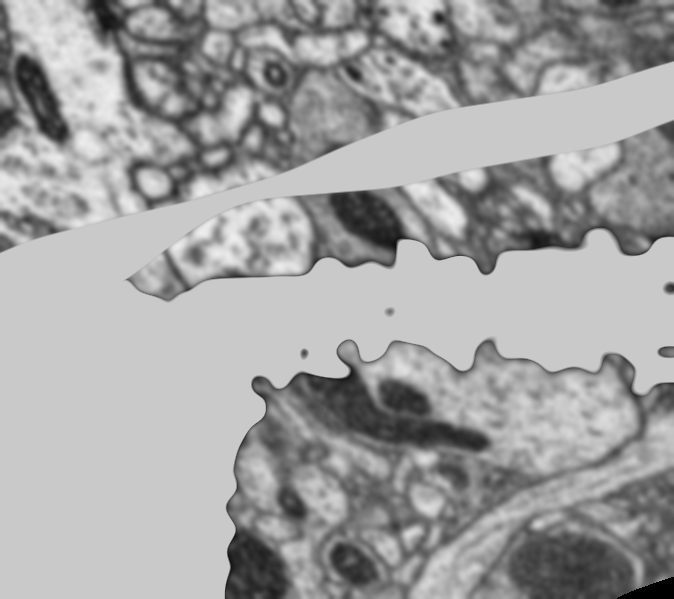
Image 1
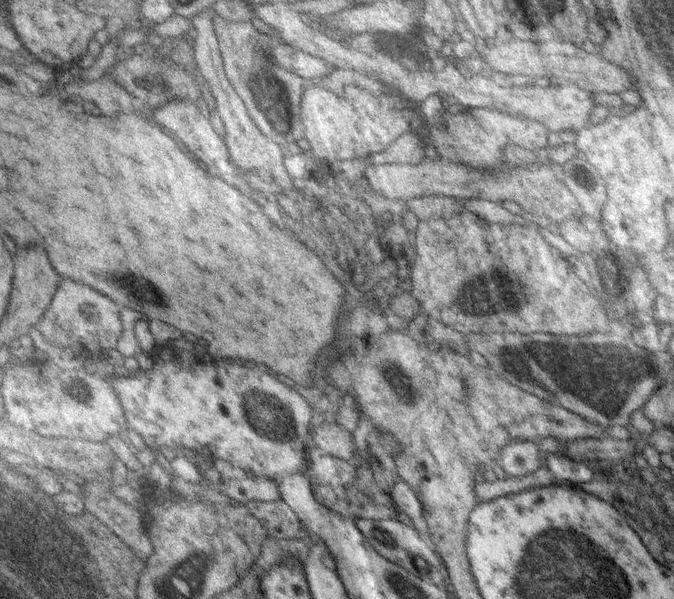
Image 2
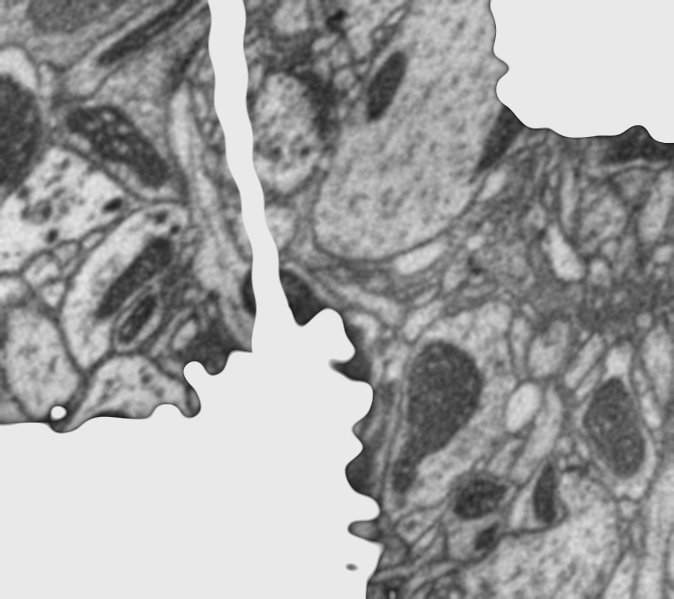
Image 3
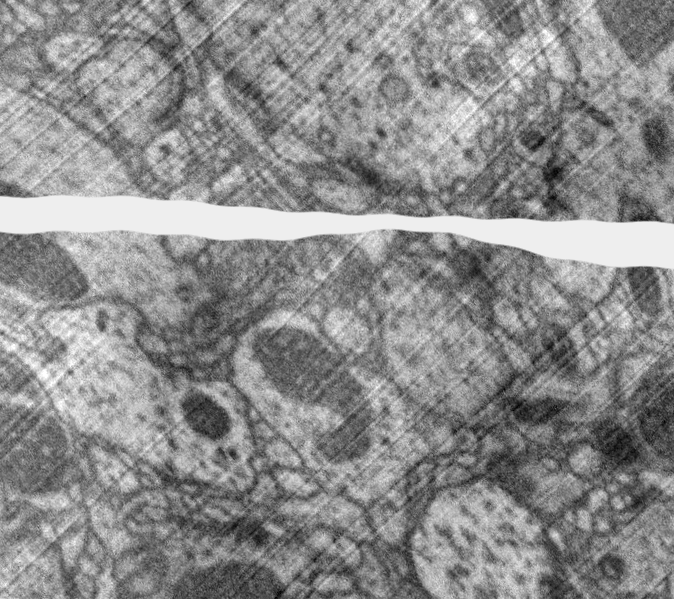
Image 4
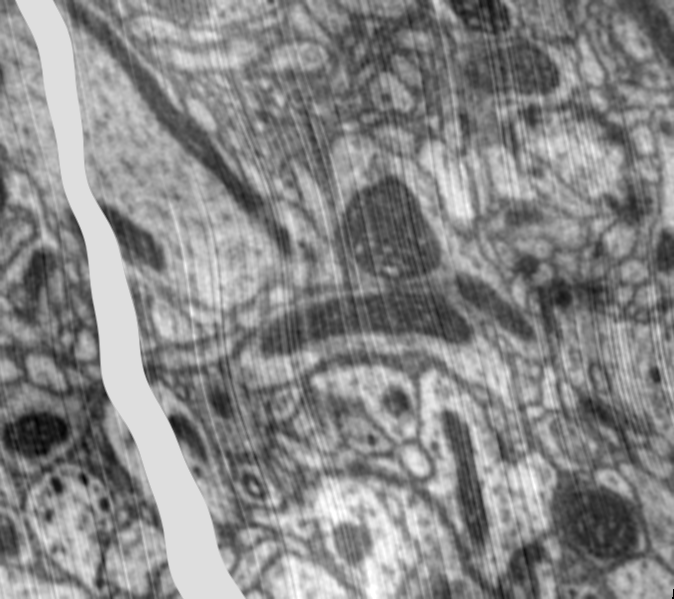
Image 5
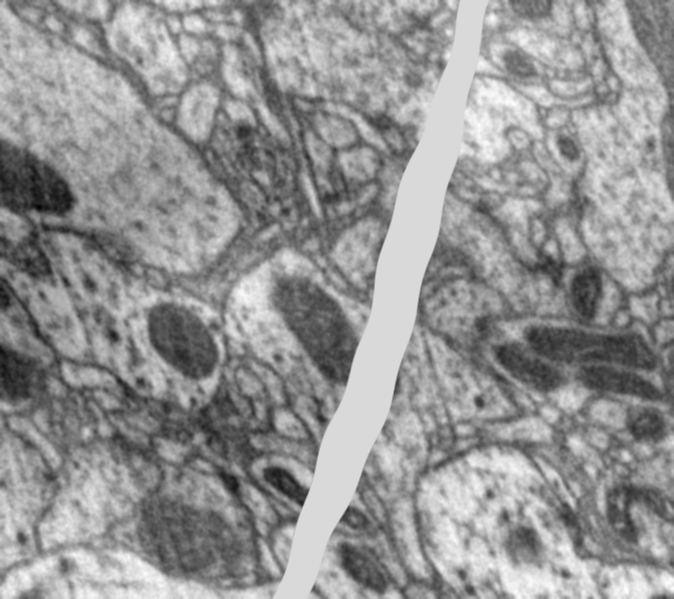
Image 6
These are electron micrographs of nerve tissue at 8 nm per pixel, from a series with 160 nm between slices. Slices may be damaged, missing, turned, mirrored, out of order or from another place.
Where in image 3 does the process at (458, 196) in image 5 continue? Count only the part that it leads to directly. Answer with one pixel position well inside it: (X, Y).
(525, 401)

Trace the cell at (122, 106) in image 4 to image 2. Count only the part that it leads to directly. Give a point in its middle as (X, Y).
(183, 117)

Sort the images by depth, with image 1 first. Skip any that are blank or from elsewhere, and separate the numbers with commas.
1, 5, 3, 2, 6, 4

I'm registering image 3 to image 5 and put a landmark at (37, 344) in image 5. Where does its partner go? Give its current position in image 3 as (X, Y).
(253, 107)

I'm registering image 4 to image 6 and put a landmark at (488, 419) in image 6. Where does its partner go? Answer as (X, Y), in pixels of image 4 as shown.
(470, 449)

